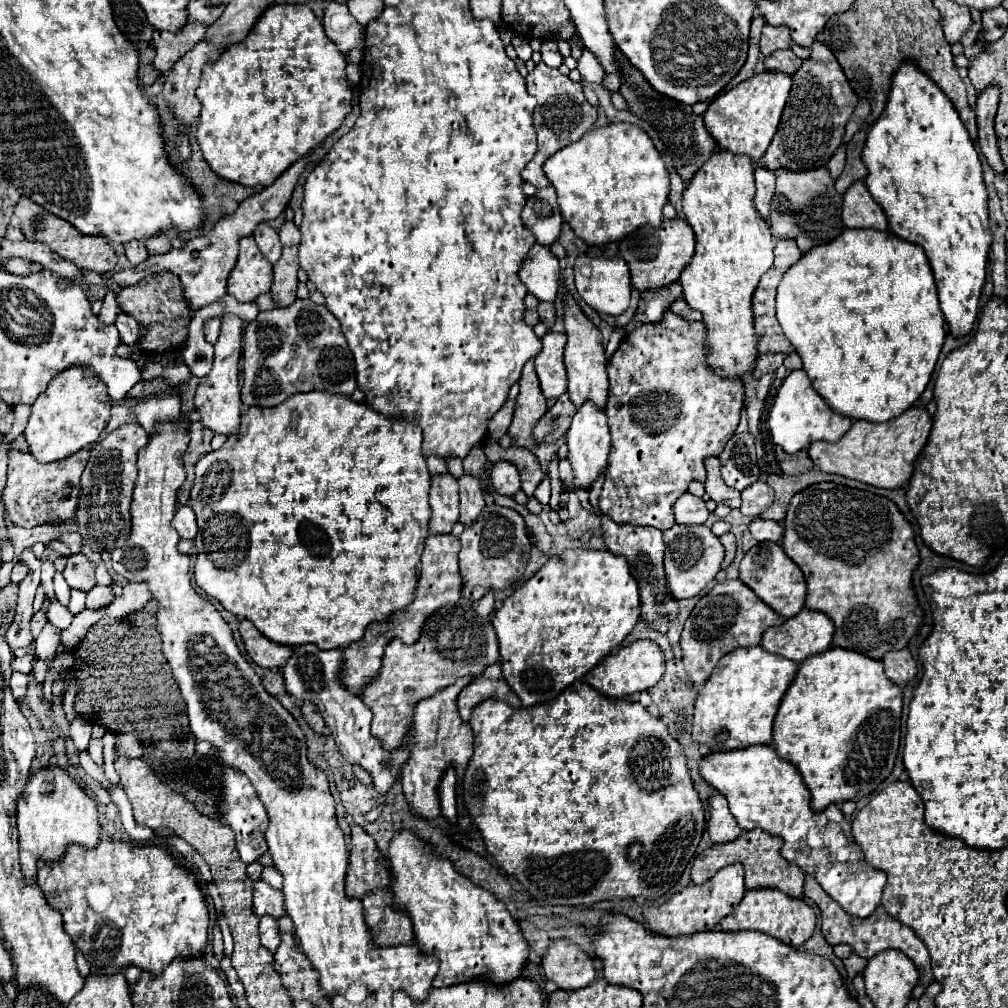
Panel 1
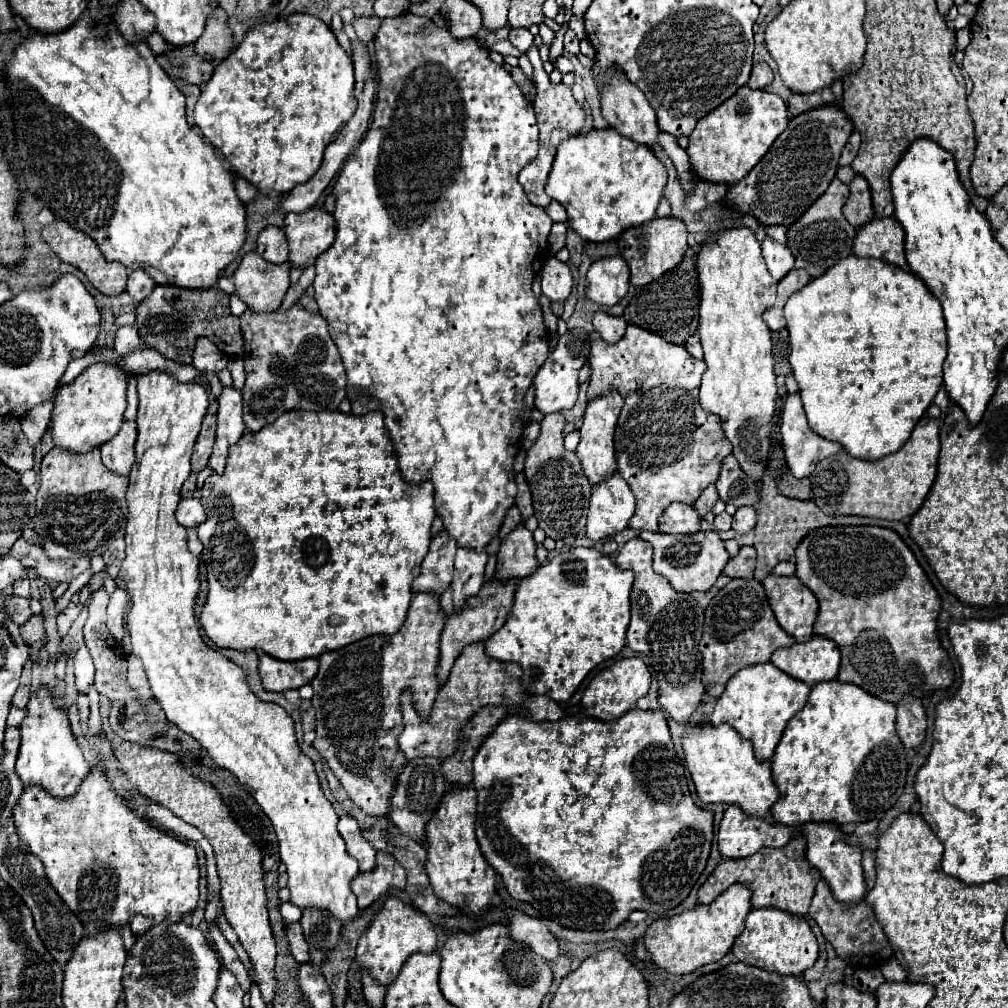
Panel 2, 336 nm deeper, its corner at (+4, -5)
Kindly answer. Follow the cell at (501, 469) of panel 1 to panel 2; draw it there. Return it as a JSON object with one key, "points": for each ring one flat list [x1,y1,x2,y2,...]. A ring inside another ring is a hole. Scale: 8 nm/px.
{"points":[[520,525,504,541,498,553,496,579,506,583,510,579,530,577,540,563,536,561,536,541,532,533]]}

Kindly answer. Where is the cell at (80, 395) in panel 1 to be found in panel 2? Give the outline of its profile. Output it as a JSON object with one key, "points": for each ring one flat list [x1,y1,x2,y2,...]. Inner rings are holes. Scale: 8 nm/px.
{"points":[[94,363,82,371,74,383,64,385,56,395,52,413,52,439,58,447,86,453,110,441,124,421,126,411,126,371,116,363]]}

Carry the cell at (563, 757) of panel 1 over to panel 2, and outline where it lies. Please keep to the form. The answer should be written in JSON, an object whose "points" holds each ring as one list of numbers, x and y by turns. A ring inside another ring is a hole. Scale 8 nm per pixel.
{"points":[[632,709,612,723,600,723,596,719,578,719,578,717,564,717,554,723,550,721,536,723,512,715,494,729,494,733,484,741,484,745,476,753,474,789,478,791,476,837,486,861,502,875,504,885,514,899,530,903,542,917,556,921,558,925,568,929,608,931,624,923,632,911,664,913,678,907,696,885,710,857,710,847,714,839,714,813,694,805,686,785,684,767,676,757,674,743,668,733,668,723,662,711]]}

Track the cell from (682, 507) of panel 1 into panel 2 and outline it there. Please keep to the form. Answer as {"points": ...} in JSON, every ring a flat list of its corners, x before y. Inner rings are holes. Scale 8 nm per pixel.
{"points":[[672,503,664,509,660,523,660,533,696,533,700,531,700,517,692,505,686,503]]}

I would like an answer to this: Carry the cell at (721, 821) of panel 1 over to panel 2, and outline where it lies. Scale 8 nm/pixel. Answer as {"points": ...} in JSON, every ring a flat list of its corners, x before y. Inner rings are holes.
{"points":[[730,805,718,831,718,849,726,859,750,857,762,847,784,847,794,835,784,825,772,825,766,819,746,815,740,807]]}

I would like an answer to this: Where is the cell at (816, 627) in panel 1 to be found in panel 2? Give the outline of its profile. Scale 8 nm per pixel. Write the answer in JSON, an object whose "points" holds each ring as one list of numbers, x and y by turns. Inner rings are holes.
{"points":[[814,635,808,643,776,649,772,653,772,663,786,675,806,685,816,685,836,679,840,669,840,649,830,639]]}

